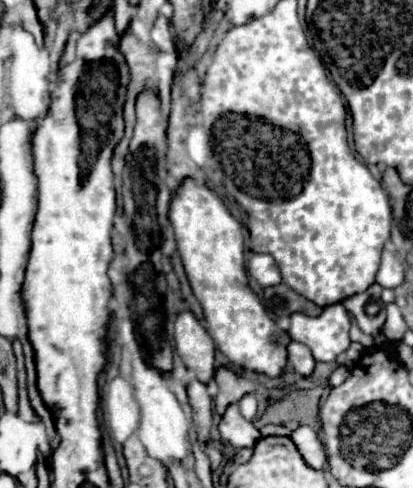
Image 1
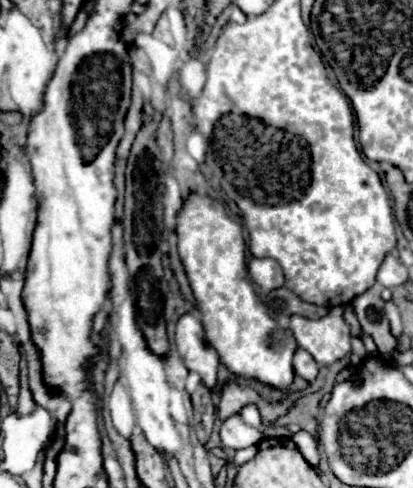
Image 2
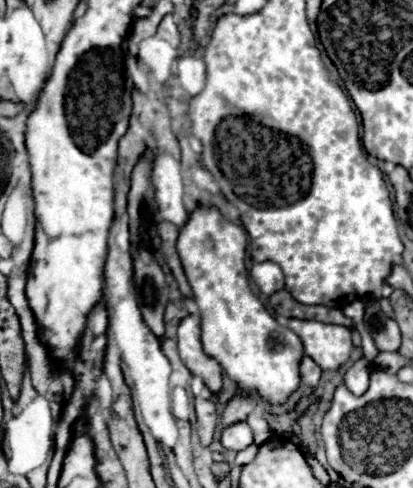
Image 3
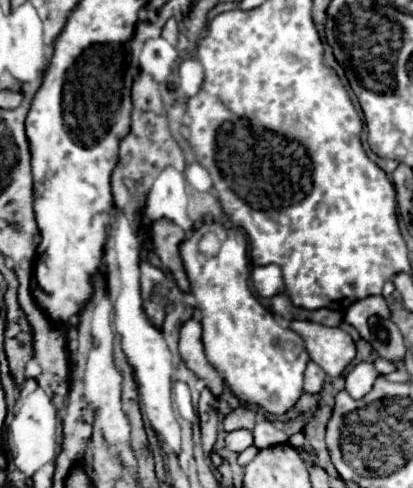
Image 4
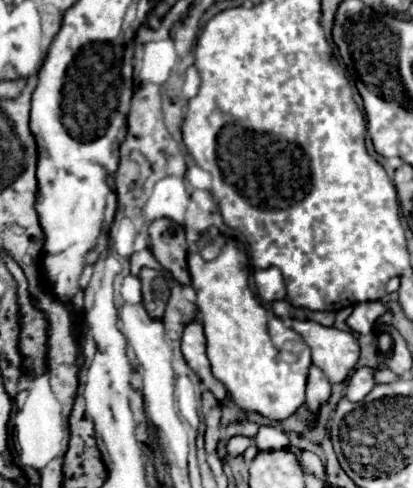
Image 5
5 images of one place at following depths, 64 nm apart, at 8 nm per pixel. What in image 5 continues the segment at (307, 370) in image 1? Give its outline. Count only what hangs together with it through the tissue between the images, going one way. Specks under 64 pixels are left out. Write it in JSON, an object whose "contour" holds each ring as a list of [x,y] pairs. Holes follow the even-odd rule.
{"contour":[[[310,366],[308,370],[308,384],[306,384],[306,404],[310,408],[310,412],[318,412],[320,404],[326,402],[330,396],[330,382],[328,376],[324,376],[324,372],[320,372],[320,368]]]}

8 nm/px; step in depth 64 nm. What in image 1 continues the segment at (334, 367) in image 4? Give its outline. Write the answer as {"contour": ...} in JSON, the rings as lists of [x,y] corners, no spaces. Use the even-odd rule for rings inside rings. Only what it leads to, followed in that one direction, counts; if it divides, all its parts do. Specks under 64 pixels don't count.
{"contour":[[[332,304],[322,310],[320,316],[292,314],[292,326],[288,330],[292,340],[306,344],[318,362],[334,362],[350,346],[348,338],[350,314],[342,304]]]}

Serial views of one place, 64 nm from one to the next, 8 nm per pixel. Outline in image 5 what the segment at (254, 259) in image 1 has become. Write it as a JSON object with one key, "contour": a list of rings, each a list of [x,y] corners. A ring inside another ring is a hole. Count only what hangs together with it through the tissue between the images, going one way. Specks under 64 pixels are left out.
{"contour":[[[266,268],[266,270],[256,270],[254,272],[254,284],[258,290],[258,296],[264,302],[274,302],[282,300],[286,296],[284,288],[284,278],[278,268]]]}

